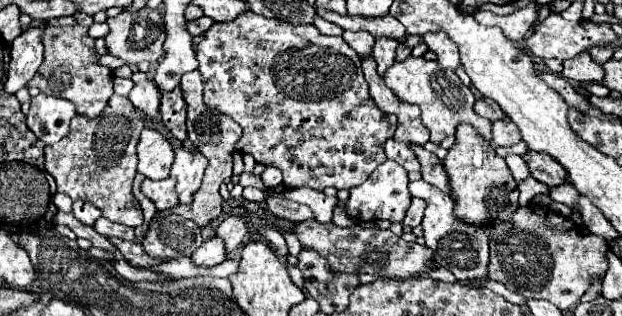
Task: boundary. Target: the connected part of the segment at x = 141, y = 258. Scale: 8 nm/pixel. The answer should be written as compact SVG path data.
M112 237L114 245L118 245L118 251L124 255L124 259L130 263L130 265L136 265L136 267L154 267L154 265L160 265L162 259L152 259L146 255L146 251L142 249L140 243L136 241L124 241L124 239L116 239Z

